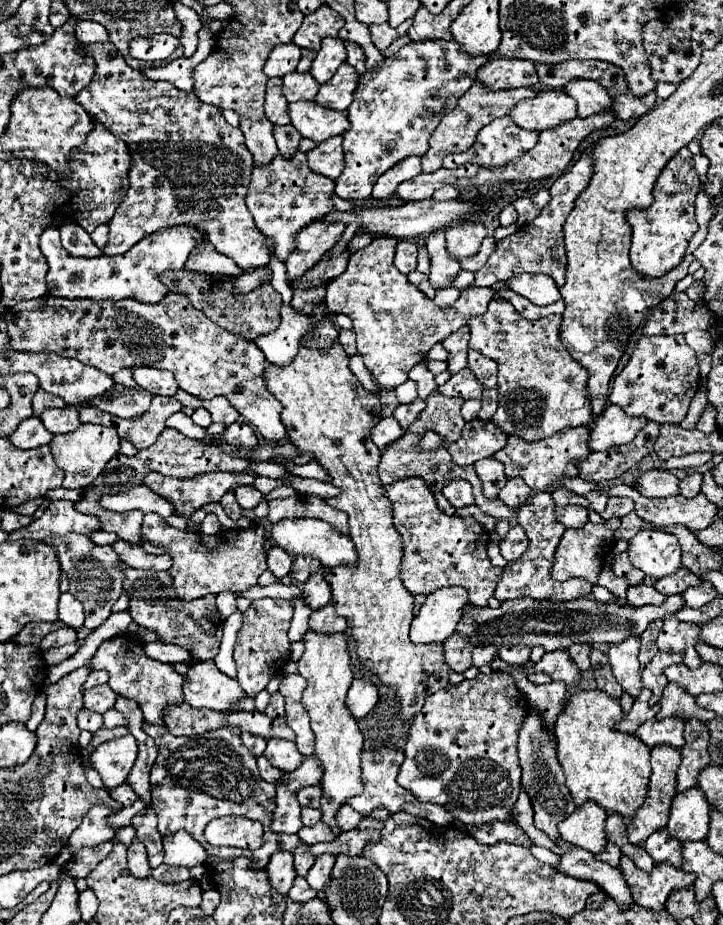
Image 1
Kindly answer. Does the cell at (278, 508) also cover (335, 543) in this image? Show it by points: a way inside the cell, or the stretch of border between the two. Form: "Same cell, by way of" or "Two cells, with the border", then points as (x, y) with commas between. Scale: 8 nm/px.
Two cells, with the border (272, 524), (283, 522), (285, 519), (311, 518), (328, 523), (339, 533), (348, 534)

